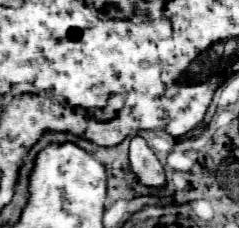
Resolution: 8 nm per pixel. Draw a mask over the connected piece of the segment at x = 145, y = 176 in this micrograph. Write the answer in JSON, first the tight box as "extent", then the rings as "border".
{"extent":[130,136,166,188],"border":[[[134,136],[130,142],[130,164],[142,184],[152,186],[152,188],[164,186],[164,182],[166,182],[164,168],[160,164],[160,160],[156,158],[156,154],[148,148],[146,140],[140,136]]]}

